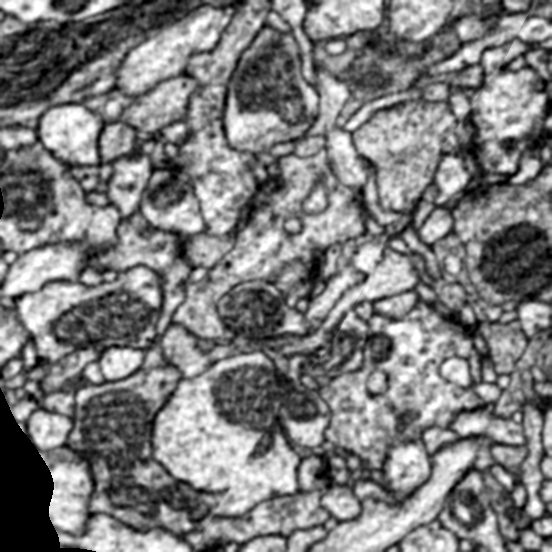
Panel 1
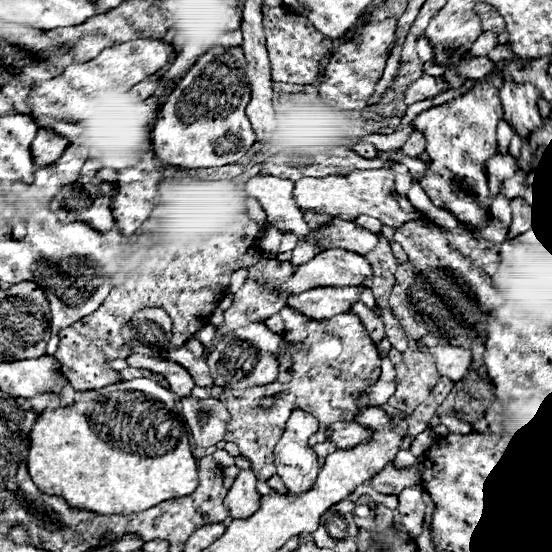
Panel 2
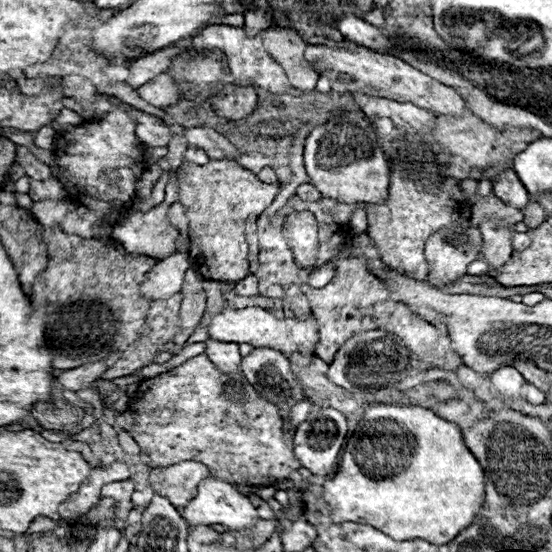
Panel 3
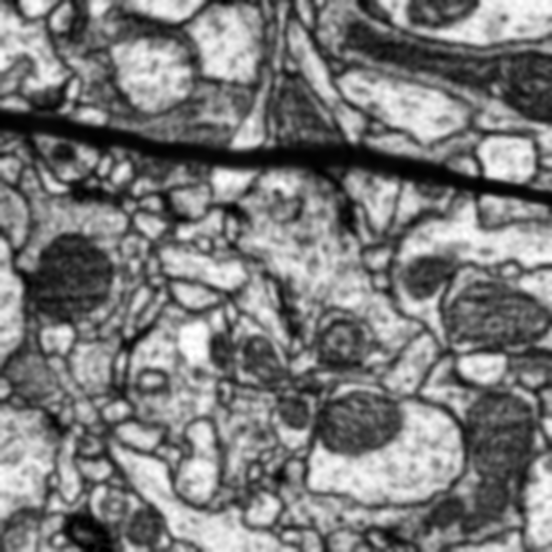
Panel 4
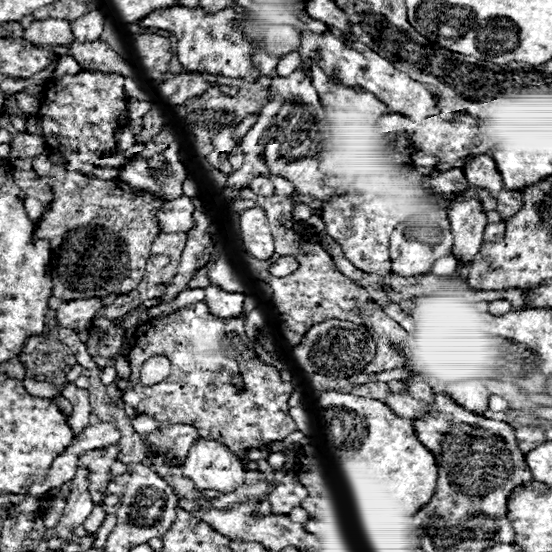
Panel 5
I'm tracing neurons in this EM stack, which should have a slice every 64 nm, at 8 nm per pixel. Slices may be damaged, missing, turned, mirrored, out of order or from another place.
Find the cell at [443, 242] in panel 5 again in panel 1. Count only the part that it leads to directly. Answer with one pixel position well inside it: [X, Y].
[169, 206]

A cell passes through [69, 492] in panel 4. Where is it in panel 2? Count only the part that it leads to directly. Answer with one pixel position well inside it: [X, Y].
[411, 509]

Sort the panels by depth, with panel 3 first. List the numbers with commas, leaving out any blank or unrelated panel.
3, 5, 1, 4, 2

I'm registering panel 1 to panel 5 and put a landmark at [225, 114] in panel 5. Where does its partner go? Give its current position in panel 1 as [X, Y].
[336, 69]

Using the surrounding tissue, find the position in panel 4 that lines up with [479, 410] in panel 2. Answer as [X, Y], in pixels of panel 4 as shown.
[18, 382]

